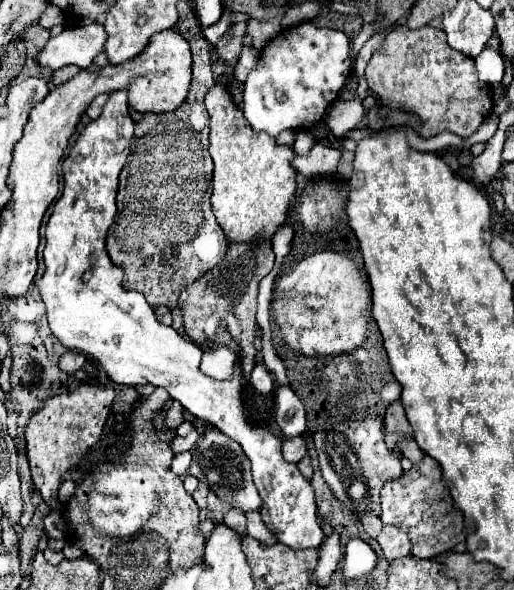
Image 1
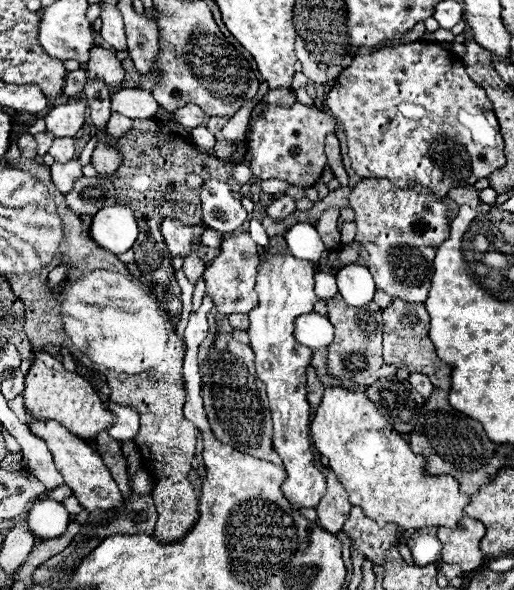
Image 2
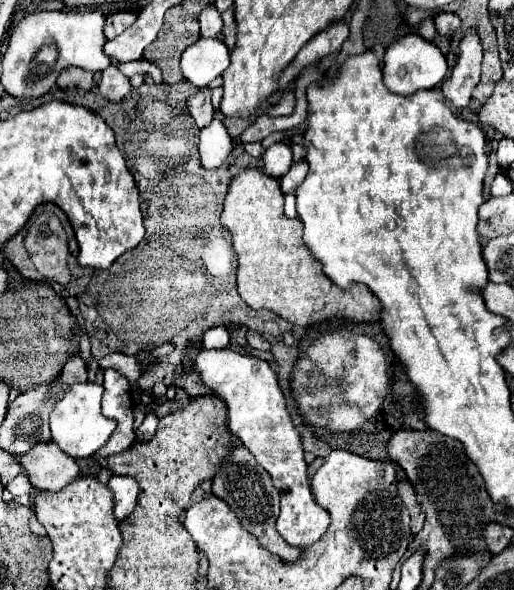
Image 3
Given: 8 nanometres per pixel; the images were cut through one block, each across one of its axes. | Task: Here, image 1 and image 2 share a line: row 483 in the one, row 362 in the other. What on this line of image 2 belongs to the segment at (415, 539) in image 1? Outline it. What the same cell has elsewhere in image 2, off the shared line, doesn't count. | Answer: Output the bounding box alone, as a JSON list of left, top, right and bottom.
[382,298,450,388]

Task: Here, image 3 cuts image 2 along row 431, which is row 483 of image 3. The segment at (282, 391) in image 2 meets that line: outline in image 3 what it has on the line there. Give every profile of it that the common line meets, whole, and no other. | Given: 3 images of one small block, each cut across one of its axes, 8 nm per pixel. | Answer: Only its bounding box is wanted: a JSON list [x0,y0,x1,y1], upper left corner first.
[192,348,330,548]

